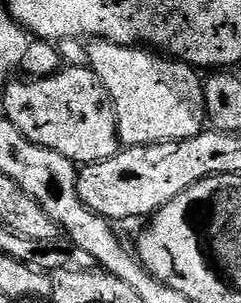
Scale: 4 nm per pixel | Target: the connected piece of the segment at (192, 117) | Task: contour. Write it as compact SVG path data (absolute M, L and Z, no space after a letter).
M91 40L86 44L87 58L91 61L89 69L103 83L119 126L119 140L124 147L184 142L186 138L204 133L209 122L207 101L203 99L205 82L195 75L198 74L196 67L131 44L106 40Z

